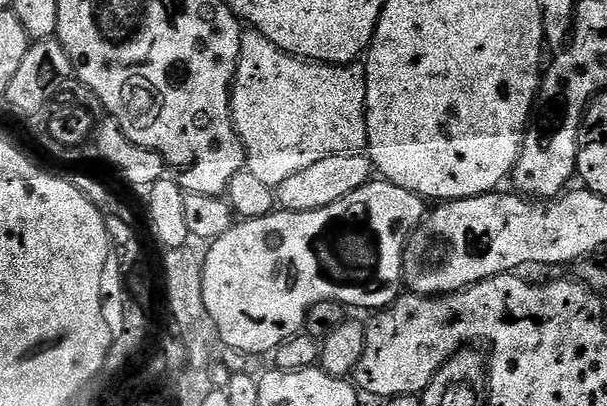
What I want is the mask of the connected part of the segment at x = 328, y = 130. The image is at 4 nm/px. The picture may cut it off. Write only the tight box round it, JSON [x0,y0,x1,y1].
[230,28,366,188]

